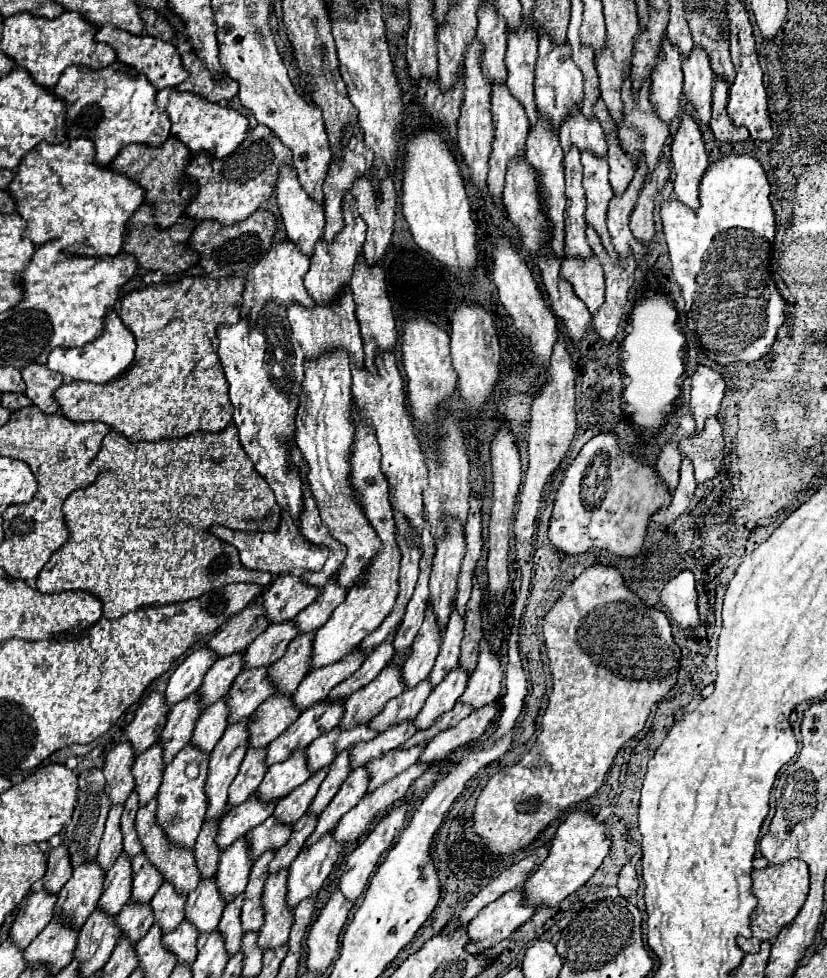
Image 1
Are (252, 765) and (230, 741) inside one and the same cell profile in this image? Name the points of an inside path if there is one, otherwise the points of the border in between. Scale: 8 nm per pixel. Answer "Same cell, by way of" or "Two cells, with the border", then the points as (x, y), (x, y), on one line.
Two cells, with the border (228, 805), (229, 786), (238, 774), (241, 762), (243, 762), (249, 748)

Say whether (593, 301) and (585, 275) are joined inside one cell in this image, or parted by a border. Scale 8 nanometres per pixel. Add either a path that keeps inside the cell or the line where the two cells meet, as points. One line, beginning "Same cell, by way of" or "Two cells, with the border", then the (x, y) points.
Same cell, by way of (591, 288)

